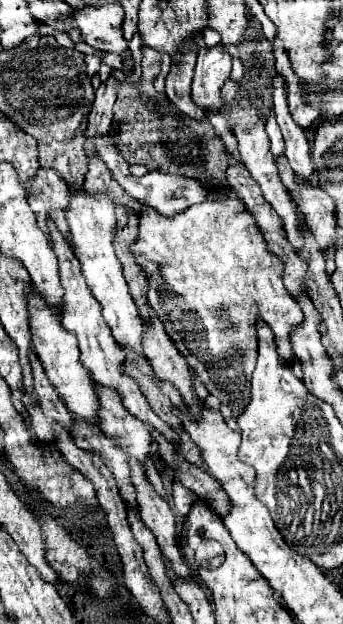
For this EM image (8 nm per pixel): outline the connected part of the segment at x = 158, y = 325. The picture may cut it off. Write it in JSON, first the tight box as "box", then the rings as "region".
{"box":[143,308,197,404],"region":[[[149,308],[149,318],[145,318],[145,320],[143,320],[143,352],[145,352],[145,356],[147,356],[147,358],[149,358],[149,360],[151,360],[151,364],[153,364],[153,370],[155,370],[155,374],[157,374],[157,376],[159,376],[159,378],[161,378],[161,380],[169,380],[169,382],[171,382],[171,384],[173,384],[173,386],[175,386],[175,388],[177,388],[177,390],[179,390],[179,392],[181,392],[181,396],[183,396],[183,400],[185,400],[185,402],[187,402],[187,404],[193,404],[193,402],[197,402],[197,398],[195,398],[195,396],[193,396],[193,392],[191,392],[191,372],[189,372],[189,370],[187,370],[187,360],[185,360],[185,358],[183,358],[183,356],[179,356],[179,350],[177,350],[177,348],[175,348],[175,340],[180,340],[180,338],[178,339],[172,339],[175,337],[181,337],[181,336],[177,336],[177,334],[173,334],[173,336],[169,337],[169,334],[167,334],[167,332],[165,332],[165,326],[163,326],[163,322],[161,322],[161,320],[159,320],[159,318],[157,318],[157,314],[155,314],[155,310],[153,310],[153,308]]]}

